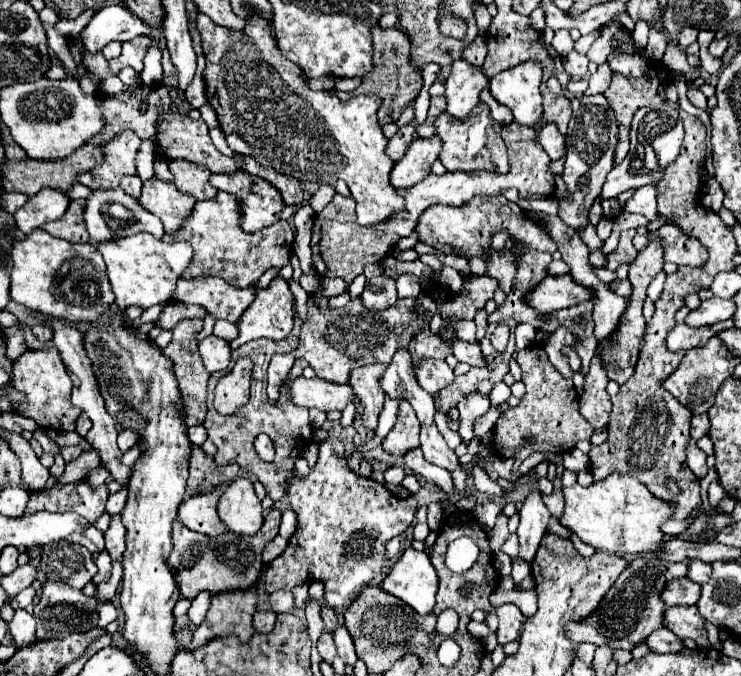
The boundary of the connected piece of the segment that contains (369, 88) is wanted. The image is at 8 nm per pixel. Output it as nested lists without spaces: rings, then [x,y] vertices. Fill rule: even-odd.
[[[373,28],[373,62],[375,70],[371,70],[363,78],[363,84],[359,86],[357,94],[375,92],[383,100],[379,108],[379,124],[385,126],[389,122],[395,122],[401,116],[401,112],[417,98],[423,86],[423,76],[409,64],[409,36],[399,28]]]

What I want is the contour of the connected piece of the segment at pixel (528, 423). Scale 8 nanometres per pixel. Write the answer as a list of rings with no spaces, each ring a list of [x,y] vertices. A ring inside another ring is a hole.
[[[531,344],[521,350],[517,362],[523,370],[527,392],[521,398],[519,406],[509,408],[499,416],[495,424],[495,450],[503,458],[515,458],[514,472],[519,470],[521,462],[533,452],[563,454],[567,450],[573,450],[579,440],[587,440],[593,434],[593,426],[585,422],[579,412],[579,396],[575,392],[573,380],[567,380],[557,372],[557,368],[549,362],[543,344]],[[525,438],[529,438],[529,444],[525,444]]]

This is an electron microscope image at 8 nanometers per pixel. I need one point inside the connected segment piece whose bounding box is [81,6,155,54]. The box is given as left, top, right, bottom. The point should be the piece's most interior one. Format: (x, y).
(114, 22)

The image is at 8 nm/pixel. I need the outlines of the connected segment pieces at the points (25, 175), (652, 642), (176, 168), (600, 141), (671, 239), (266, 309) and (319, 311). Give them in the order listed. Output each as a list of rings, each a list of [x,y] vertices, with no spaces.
[[[85,144],[81,146],[81,150],[77,150],[71,158],[65,160],[55,160],[55,162],[43,162],[43,160],[27,160],[27,162],[5,162],[3,164],[3,190],[5,192],[21,192],[27,196],[35,196],[39,190],[43,188],[53,188],[53,190],[61,190],[63,194],[69,192],[69,188],[77,182],[77,176],[85,170],[93,170],[95,166],[103,164],[105,154],[103,154],[103,146],[95,146],[95,144]]]
[[[665,626],[661,630],[655,630],[645,642],[649,644],[651,652],[661,652],[663,654],[663,652],[681,652],[681,650],[685,650],[683,640],[677,634],[673,634],[671,630],[667,630]]]
[[[169,160],[169,170],[175,176],[177,190],[191,194],[197,200],[209,200],[219,192],[215,186],[209,184],[211,172],[203,166],[197,166],[185,160]]]
[[[603,94],[597,96],[583,96],[573,100],[573,116],[569,120],[569,134],[567,134],[567,160],[563,170],[563,180],[567,184],[569,194],[573,200],[559,202],[559,216],[565,224],[573,226],[575,230],[587,226],[587,212],[593,200],[601,194],[601,186],[609,170],[613,168],[615,148],[619,140],[619,122],[615,112],[611,110],[609,100]]]
[[[667,224],[667,226],[659,228],[657,232],[651,232],[651,236],[663,238],[663,242],[665,242],[665,262],[675,262],[677,266],[701,268],[709,258],[707,248],[697,238],[687,236],[675,224]]]
[[[275,278],[271,286],[259,290],[253,306],[239,318],[239,336],[231,340],[231,348],[239,348],[257,338],[283,340],[293,328],[293,294],[289,282]]]
[[[309,298],[309,312],[307,312],[307,322],[303,322],[301,328],[301,338],[299,338],[299,350],[293,352],[297,358],[305,358],[309,362],[309,366],[315,370],[317,378],[323,378],[327,382],[335,382],[335,384],[349,384],[349,376],[351,370],[365,366],[365,364],[389,364],[397,346],[407,346],[409,338],[413,334],[417,334],[417,330],[421,330],[421,322],[417,322],[417,314],[413,314],[413,298],[403,298],[397,300],[393,306],[389,306],[387,310],[365,310],[359,298],[351,298],[347,302],[347,306],[331,310],[327,306],[327,300],[313,300]]]

